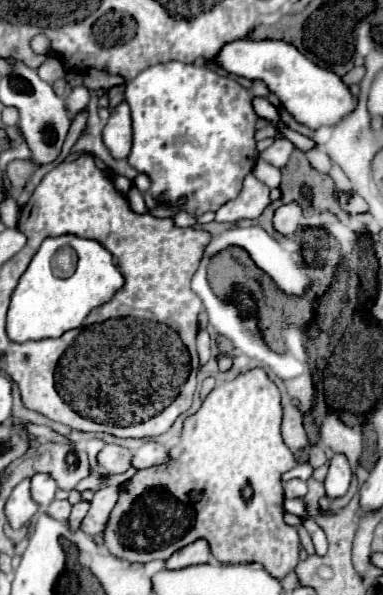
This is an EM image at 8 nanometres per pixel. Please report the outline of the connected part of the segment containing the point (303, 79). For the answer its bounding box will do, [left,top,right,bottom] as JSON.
[215,39,355,129]

